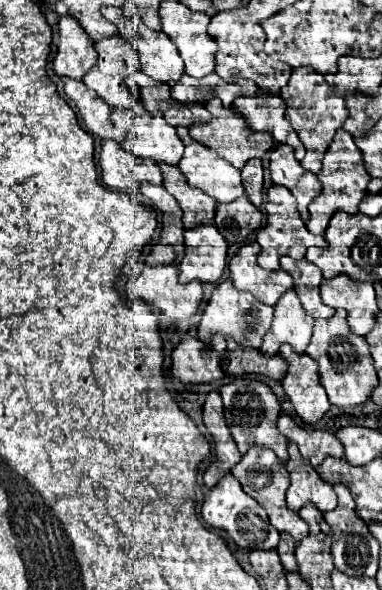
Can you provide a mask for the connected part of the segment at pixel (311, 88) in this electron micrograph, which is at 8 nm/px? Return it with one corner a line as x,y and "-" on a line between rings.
310,66
294,68
288,86
284,86
282,92
280,92
280,96
286,102
288,122
298,132
302,144
306,146
306,156
304,156
304,160
300,164
302,164
302,168
306,168
306,170
310,170
314,174
318,174
320,162
324,158
324,152
332,144
336,130
342,128
344,120
348,118
348,110
344,106
344,100
340,96
336,96
334,92
336,92
336,88
330,86
330,84
326,84
324,76
318,74

